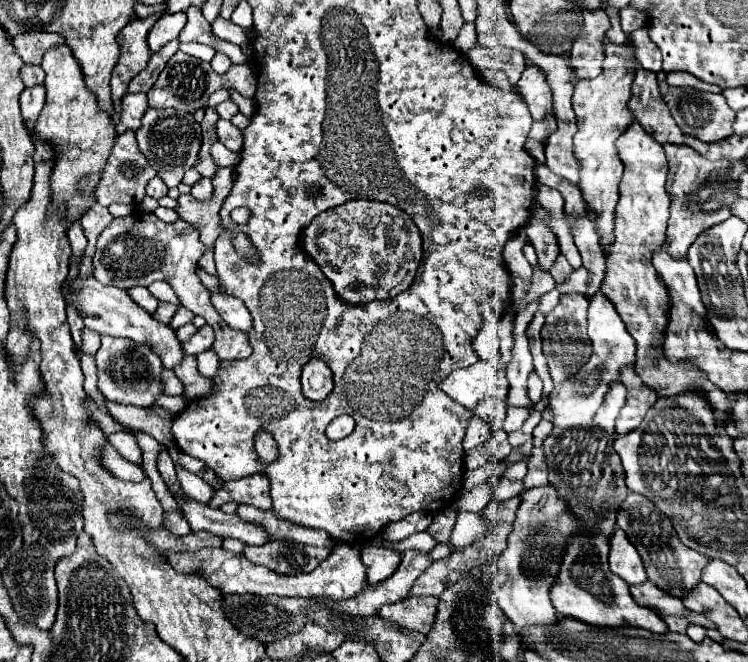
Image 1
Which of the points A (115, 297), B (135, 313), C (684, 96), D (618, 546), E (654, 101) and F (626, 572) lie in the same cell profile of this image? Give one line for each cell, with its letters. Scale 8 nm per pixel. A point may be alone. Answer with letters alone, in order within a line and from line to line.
A B
C
D F
E

